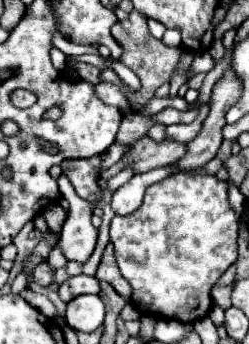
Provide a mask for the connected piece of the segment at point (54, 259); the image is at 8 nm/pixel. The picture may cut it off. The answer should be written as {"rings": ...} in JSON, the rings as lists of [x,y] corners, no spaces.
{"rings":[[[57,241],[57,245],[51,249],[51,253],[49,253],[49,265],[53,267],[53,269],[59,269],[59,267],[63,267],[65,263],[67,263],[67,259],[63,257],[63,253],[61,253],[61,247],[59,247],[59,241]]]}

